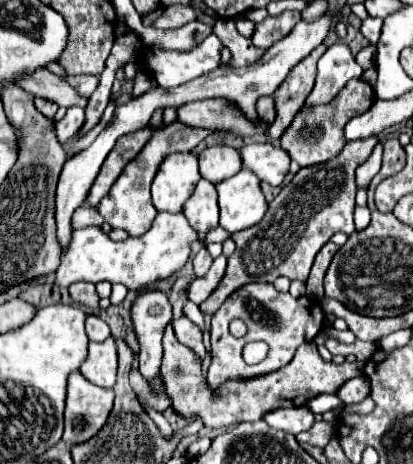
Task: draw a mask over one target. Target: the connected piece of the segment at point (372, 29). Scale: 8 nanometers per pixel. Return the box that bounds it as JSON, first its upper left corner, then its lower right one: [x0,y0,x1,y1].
[360,19,382,43]

